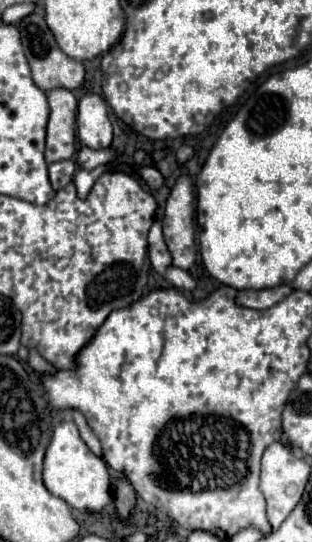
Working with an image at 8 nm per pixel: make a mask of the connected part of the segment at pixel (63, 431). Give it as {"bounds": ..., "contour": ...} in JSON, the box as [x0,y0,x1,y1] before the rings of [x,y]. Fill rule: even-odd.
{"bounds":[44,420,112,512],"contour":[[[64,420],[54,428],[52,442],[44,456],[44,484],[46,488],[68,502],[72,508],[88,510],[88,512],[100,512],[104,506],[112,502],[110,494],[110,474],[106,468],[106,462],[98,458],[86,442],[80,438],[78,428],[72,420]]]}

